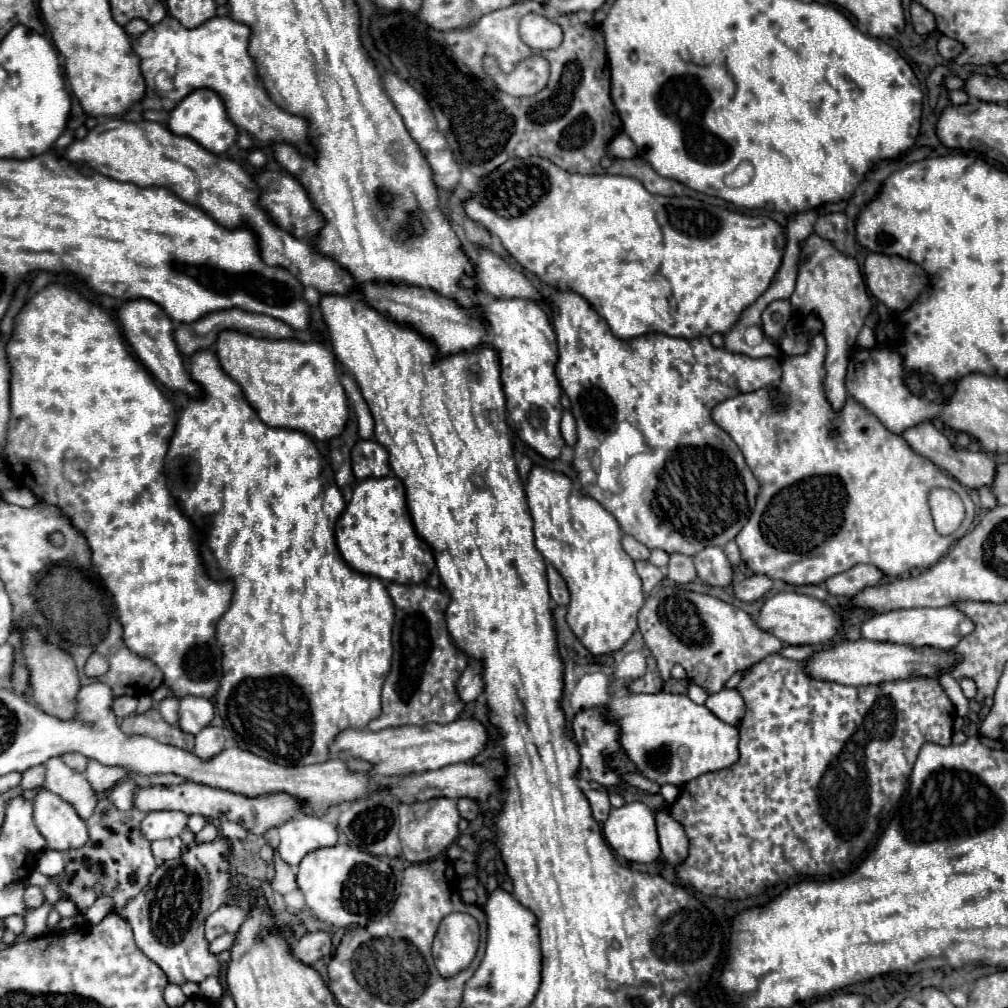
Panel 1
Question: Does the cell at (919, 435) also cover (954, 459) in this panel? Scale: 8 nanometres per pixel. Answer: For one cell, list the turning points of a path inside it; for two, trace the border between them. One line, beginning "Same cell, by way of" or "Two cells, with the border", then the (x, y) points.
Same cell, by way of (921, 447)

